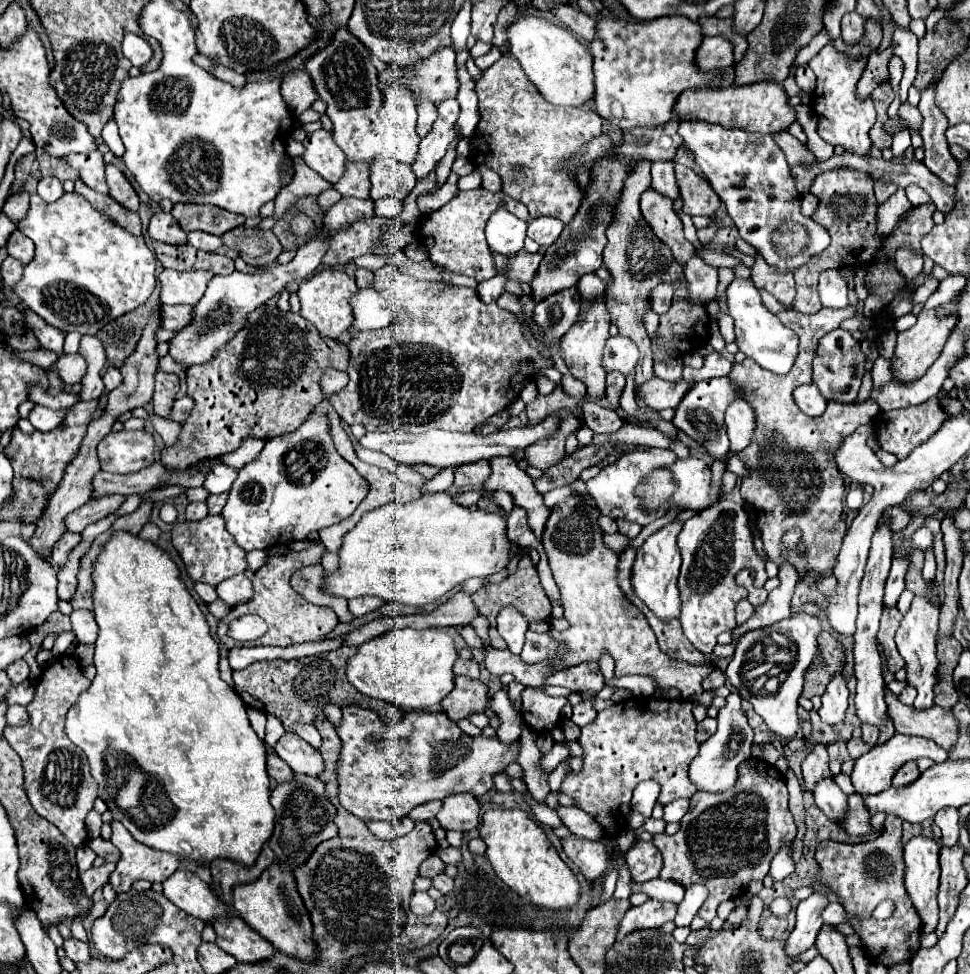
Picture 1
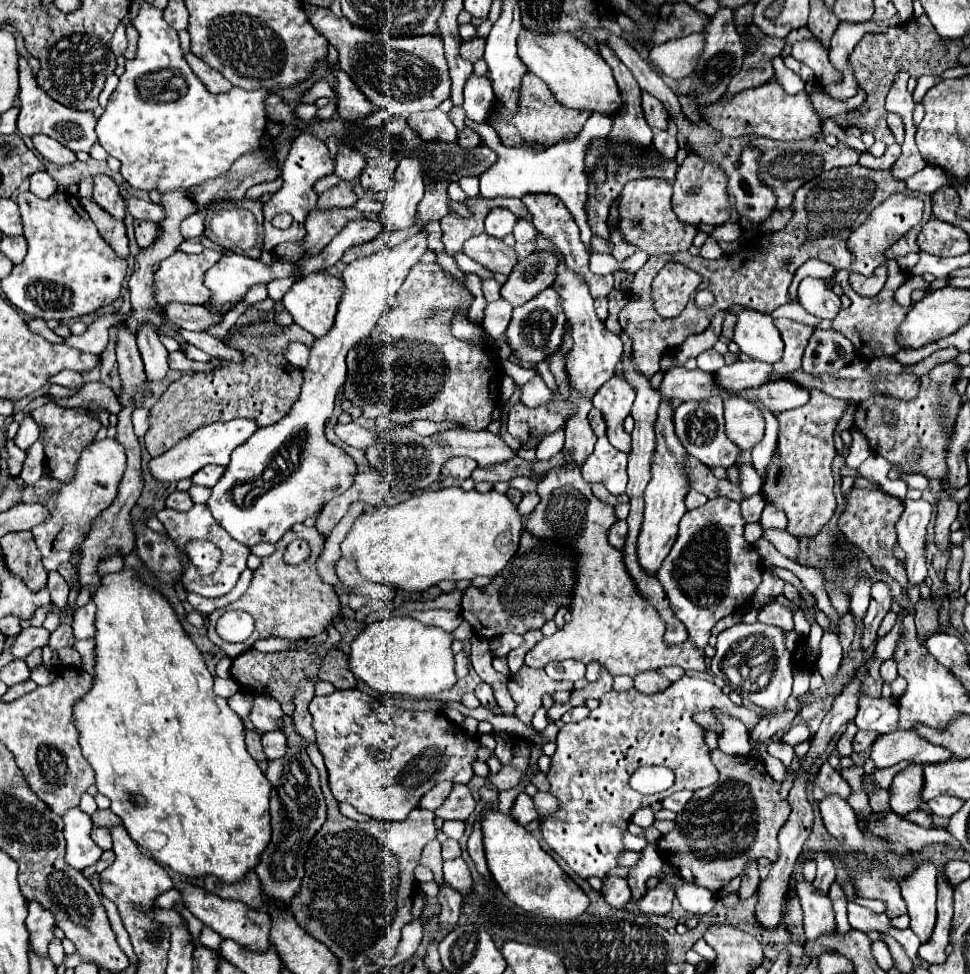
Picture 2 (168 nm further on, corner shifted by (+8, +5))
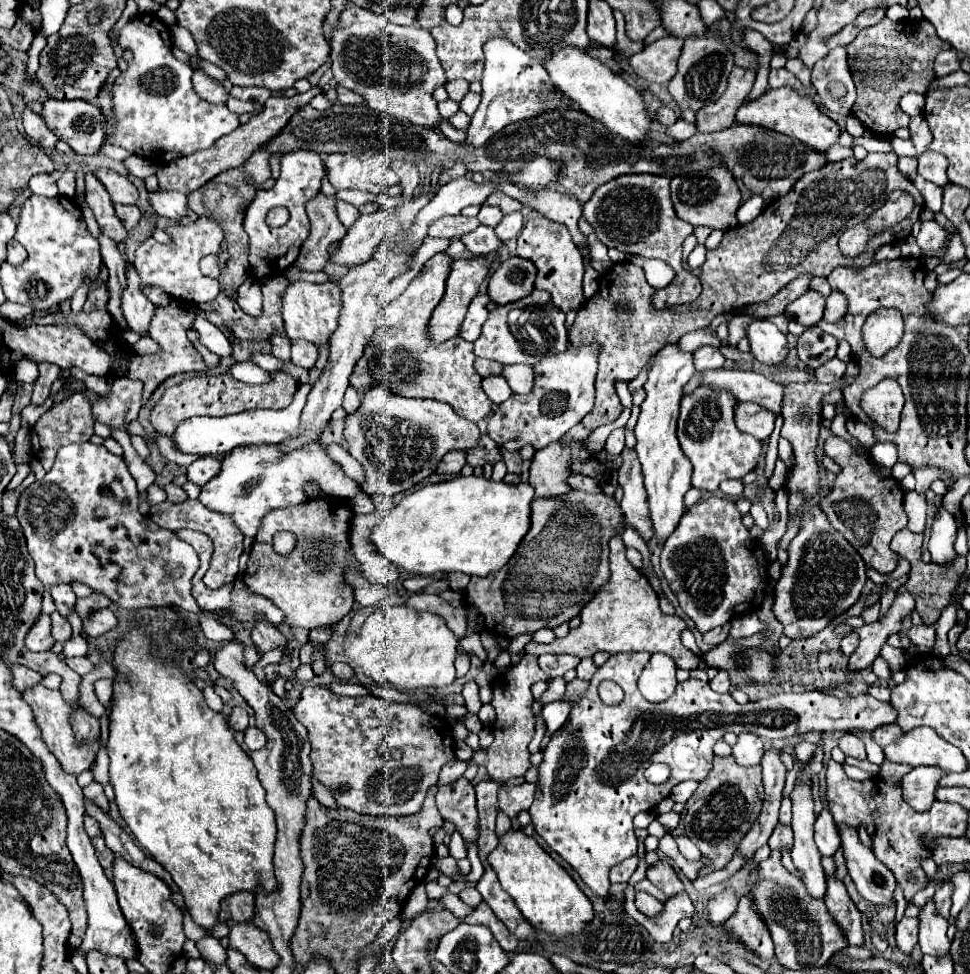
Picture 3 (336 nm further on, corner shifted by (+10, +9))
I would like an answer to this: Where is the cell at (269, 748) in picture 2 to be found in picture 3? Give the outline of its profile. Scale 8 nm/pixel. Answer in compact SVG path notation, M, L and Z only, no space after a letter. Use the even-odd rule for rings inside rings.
M249 727L247 735L245 735L245 743L247 743L249 751L257 751L257 749L267 745L267 737L265 737L265 733L261 733L261 729Z

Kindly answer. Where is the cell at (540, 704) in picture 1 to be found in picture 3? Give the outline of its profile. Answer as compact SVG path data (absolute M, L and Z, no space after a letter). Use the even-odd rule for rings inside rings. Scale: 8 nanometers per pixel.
M523 655L523 659L519 663L505 669L499 677L495 677L495 681L491 685L491 689L493 689L491 705L497 711L497 721L493 727L495 741L485 751L477 751L473 755L473 761L477 765L483 765L487 769L487 773L493 779L497 779L497 783L501 783L501 785L513 777L523 777L527 773L527 769L531 767L531 761L529 761L531 753L527 749L527 745L535 733L535 715L531 709L531 705L533 705L531 685L537 681L551 681L551 677L545 677L545 673L541 673L541 667L537 665L537 657Z

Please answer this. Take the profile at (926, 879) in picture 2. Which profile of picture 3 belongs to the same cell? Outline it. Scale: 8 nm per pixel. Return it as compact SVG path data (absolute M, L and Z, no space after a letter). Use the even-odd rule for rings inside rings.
M927 901L919 911L919 947L923 953L929 955L945 955L949 953L949 939L947 939L947 919L943 919L937 909L935 901Z

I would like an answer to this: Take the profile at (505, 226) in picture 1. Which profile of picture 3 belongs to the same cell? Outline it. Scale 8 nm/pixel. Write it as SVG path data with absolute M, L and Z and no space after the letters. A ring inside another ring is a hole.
M481 205L481 211L479 211L479 221L487 227L495 227L497 223L501 223L503 219L503 213L499 207L487 207L487 205Z

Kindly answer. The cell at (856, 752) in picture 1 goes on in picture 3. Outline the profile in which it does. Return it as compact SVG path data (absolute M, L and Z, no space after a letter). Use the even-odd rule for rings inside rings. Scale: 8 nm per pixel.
M895 723L881 725L881 727L877 727L877 729L871 731L871 739L873 739L877 745L881 745L881 747L893 743L893 741L895 741L897 737L901 737L901 735L903 735L903 731L901 731Z

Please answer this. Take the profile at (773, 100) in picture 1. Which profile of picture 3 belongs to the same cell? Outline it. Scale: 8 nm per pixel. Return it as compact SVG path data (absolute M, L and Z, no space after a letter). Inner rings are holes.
M789 85L779 87L779 89L769 89L761 97L745 101L737 109L735 121L743 123L743 125L757 125L757 127L765 127L765 129L773 129L777 133L789 135L819 153L825 153L837 141L837 135L841 131L841 127L831 117L827 117L809 95L799 95Z

